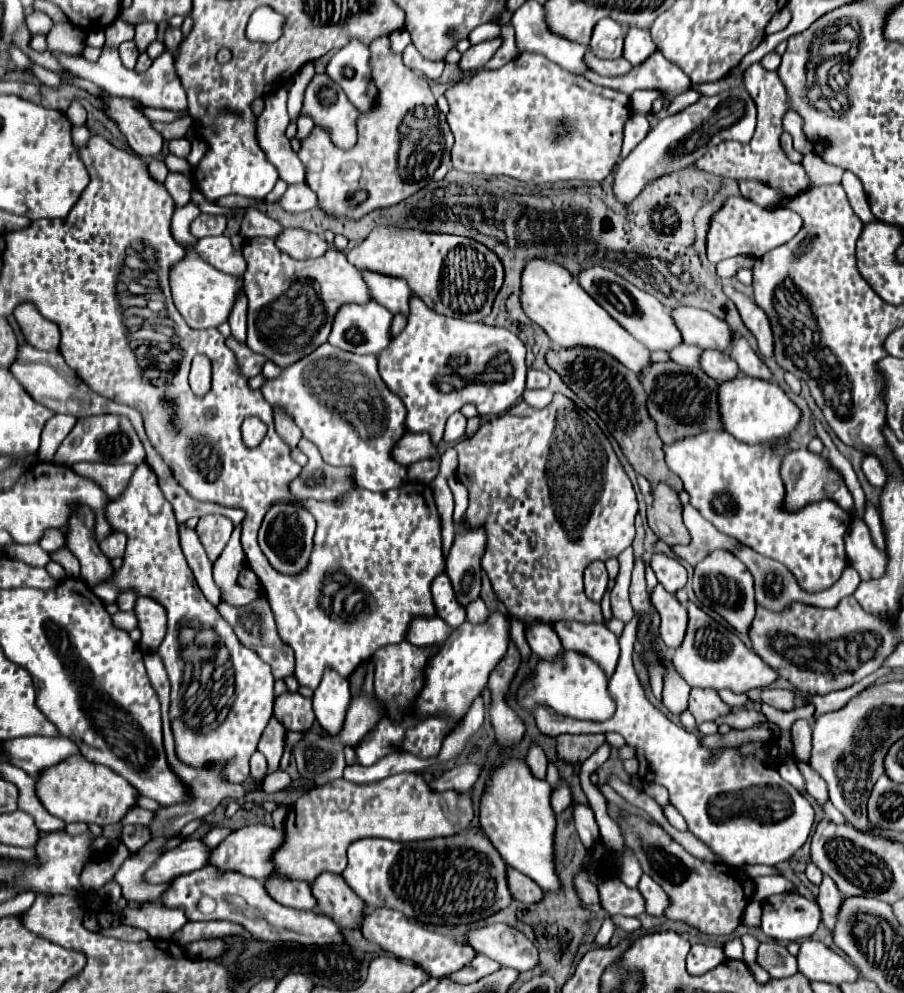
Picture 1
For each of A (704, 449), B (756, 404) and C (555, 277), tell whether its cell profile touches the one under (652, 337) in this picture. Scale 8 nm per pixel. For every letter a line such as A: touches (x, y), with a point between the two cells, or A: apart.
A: apart
B: apart
C: touches (611, 315)

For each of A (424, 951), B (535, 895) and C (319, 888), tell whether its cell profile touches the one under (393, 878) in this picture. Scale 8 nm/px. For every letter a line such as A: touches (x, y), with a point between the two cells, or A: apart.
A: touches (400, 911)
B: touches (508, 884)
C: touches (354, 891)

